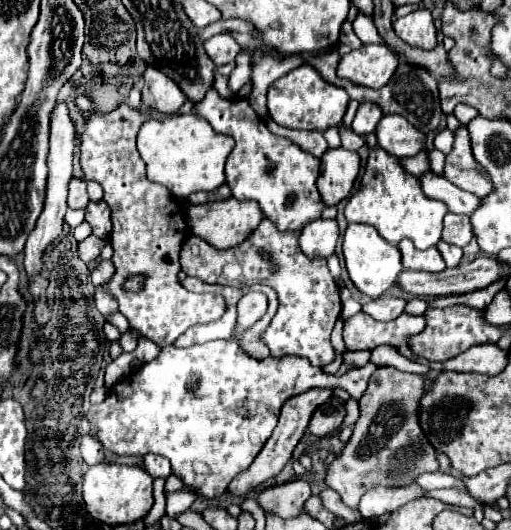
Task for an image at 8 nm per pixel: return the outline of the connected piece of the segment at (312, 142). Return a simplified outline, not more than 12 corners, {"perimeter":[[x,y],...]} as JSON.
{"perimeter":[[266,123],[274,135],[286,137],[314,157],[322,157],[328,143],[322,133],[304,133]]}

